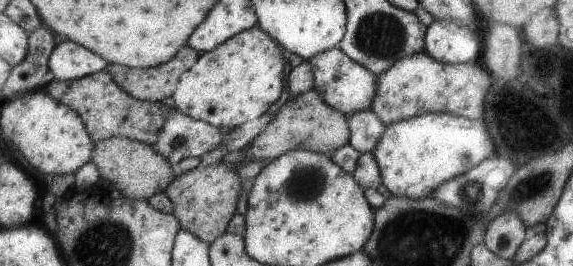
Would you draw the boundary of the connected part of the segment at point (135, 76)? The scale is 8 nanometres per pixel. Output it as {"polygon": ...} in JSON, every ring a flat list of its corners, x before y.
{"polygon":[[185,46,168,63,150,69,111,63,108,70,117,85,131,97,141,101,164,102,171,101,180,84,180,78,189,72,199,59,200,54,195,49]]}

